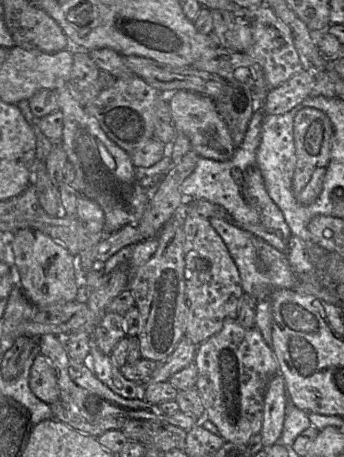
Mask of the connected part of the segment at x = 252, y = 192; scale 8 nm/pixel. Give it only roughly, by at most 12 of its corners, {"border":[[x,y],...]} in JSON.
{"border":[[263,111],[227,161],[199,157],[184,198],[287,255],[291,233],[257,164]]}

